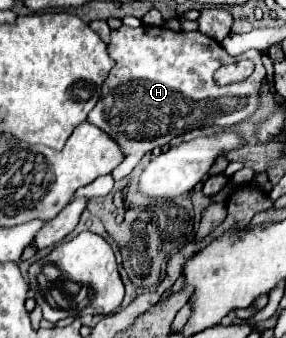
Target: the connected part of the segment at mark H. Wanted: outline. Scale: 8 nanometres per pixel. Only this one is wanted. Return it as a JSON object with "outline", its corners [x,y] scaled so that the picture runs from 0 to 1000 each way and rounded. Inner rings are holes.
{"outline":[[[500,71],[486,83],[423,77],[416,89],[388,95],[388,124],[374,130],[374,154],[402,178],[402,201],[374,225],[360,266],[353,266],[353,290],[346,290],[339,314],[311,331],[304,355],[325,373],[353,379],[367,396],[381,396],[430,450],[430,479],[388,509],[388,521],[402,533],[437,527],[514,450],[528,450],[549,432],[591,426],[612,402],[654,396],[689,379],[724,379],[724,373],[752,373],[773,385],[773,379],[801,379],[801,373],[871,349],[899,320],[906,254],[913,254],[913,237],[927,231],[927,195],[920,195],[913,160],[899,148],[864,148],[815,172],[773,142],[766,124],[752,124],[731,107],[710,107],[689,89],[675,89],[675,95],[633,89],[615,101],[601,89],[556,77],[514,77],[514,71]],[[836,178],[885,178],[885,189],[892,189],[885,219],[864,237],[843,237],[843,243],[822,243],[801,254],[766,254],[745,231],[759,201],[836,183]]]}

